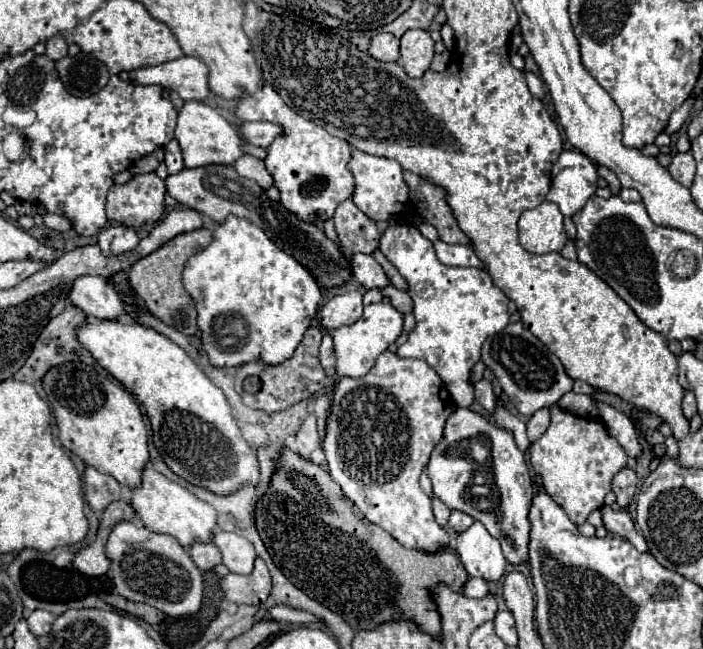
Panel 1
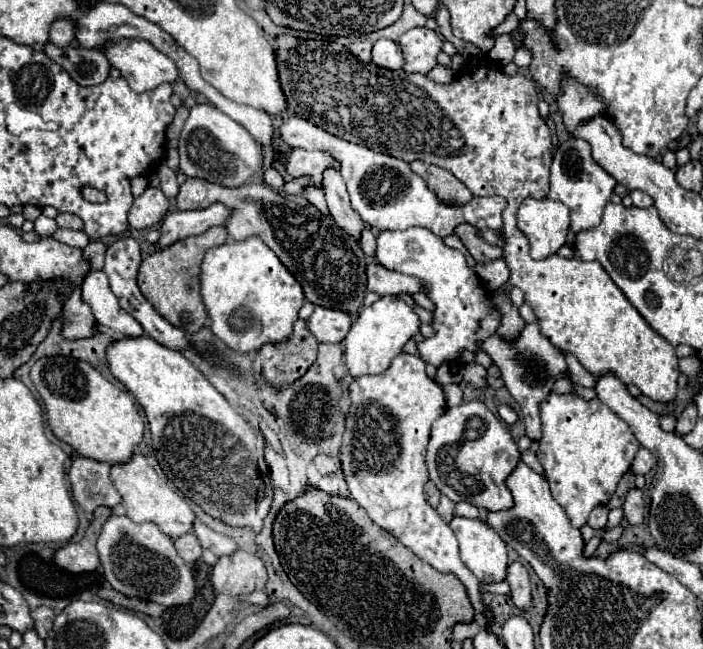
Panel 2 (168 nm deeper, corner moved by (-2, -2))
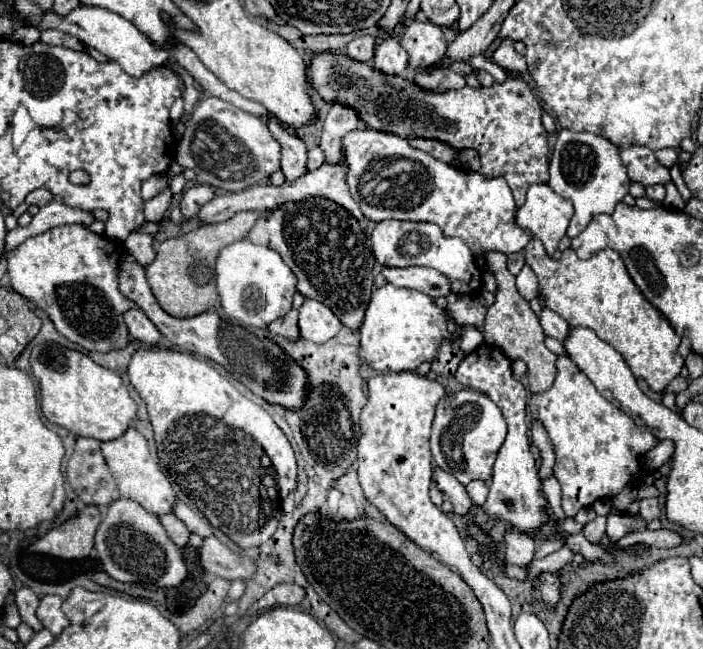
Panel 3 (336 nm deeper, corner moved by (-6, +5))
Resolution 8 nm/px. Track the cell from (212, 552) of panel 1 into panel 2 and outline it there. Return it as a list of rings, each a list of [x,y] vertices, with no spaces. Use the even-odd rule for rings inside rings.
[[[185,533],[185,535],[181,535],[181,537],[177,537],[177,539],[173,539],[173,545],[175,545],[175,549],[177,549],[177,553],[181,555],[181,559],[185,561],[185,563],[195,563],[199,557],[201,557],[201,545],[197,543],[197,537],[193,535],[193,533]]]

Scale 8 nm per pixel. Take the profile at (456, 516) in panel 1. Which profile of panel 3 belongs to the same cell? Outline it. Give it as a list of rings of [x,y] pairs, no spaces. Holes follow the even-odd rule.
[[[473,480],[473,482],[467,486],[467,494],[469,494],[469,498],[471,498],[477,506],[481,506],[481,504],[485,502],[487,492],[489,492],[489,486],[487,486],[485,482],[481,482],[481,480]]]

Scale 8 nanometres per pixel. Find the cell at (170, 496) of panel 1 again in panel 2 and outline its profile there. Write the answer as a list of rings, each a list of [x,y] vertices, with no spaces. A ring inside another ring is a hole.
[[[133,453],[133,457],[125,463],[113,463],[111,481],[123,497],[123,507],[133,521],[151,521],[171,539],[191,531],[195,513],[191,511],[189,499],[185,499],[185,495],[181,495],[181,491],[177,491],[169,481],[163,481],[141,453]]]

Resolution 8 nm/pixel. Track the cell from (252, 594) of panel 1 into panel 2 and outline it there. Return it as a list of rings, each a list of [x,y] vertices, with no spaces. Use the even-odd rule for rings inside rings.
[[[235,551],[229,557],[219,557],[211,571],[211,585],[215,591],[225,595],[241,595],[251,593],[255,587],[263,589],[267,579],[265,565],[257,555],[249,555],[245,551]]]

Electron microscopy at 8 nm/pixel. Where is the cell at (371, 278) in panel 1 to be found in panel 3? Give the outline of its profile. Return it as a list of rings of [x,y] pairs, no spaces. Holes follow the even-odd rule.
[[[383,266],[381,274],[393,286],[413,288],[413,290],[419,290],[419,292],[431,296],[431,298],[449,294],[449,280],[441,272],[437,272],[433,268],[425,268],[425,266],[389,268],[389,266]]]

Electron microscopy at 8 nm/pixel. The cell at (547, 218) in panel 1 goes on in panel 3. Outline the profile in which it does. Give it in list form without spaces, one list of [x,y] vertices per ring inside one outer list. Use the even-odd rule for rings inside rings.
[[[533,184],[527,192],[525,204],[517,210],[515,222],[539,238],[547,254],[555,254],[559,240],[565,236],[573,204],[557,196],[547,184]]]

